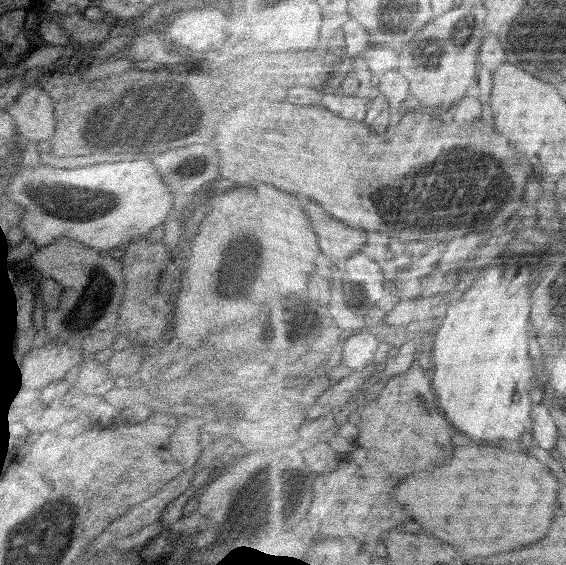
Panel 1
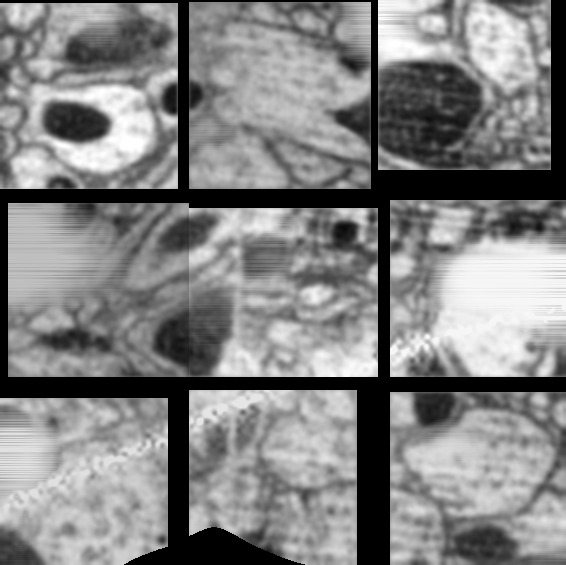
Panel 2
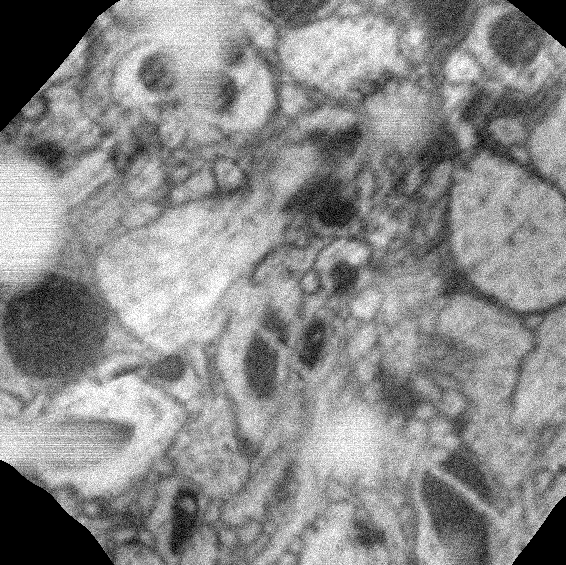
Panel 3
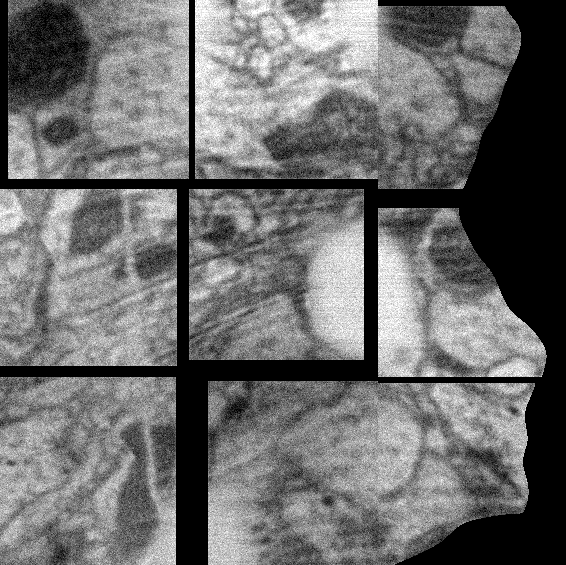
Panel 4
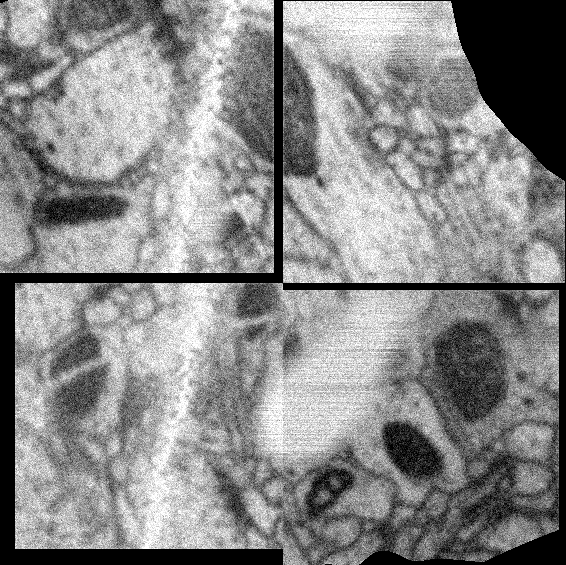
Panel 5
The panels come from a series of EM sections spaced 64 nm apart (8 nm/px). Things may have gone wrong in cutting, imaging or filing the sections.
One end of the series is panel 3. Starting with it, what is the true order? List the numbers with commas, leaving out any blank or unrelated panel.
3, 4, 1, 5, 2

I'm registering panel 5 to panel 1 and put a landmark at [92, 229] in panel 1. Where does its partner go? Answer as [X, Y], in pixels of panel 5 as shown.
[382, 460]

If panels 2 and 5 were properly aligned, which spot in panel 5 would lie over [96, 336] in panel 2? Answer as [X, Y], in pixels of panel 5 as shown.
[232, 478]

